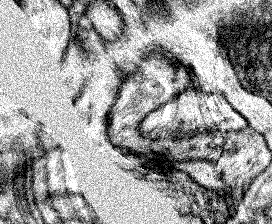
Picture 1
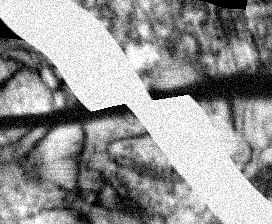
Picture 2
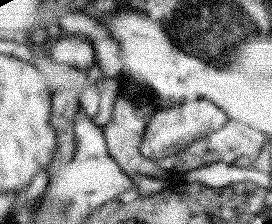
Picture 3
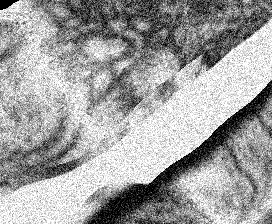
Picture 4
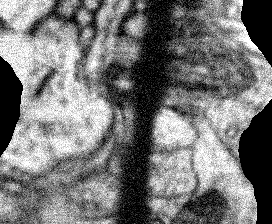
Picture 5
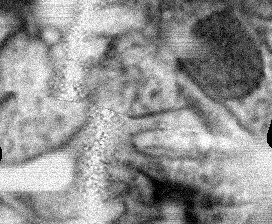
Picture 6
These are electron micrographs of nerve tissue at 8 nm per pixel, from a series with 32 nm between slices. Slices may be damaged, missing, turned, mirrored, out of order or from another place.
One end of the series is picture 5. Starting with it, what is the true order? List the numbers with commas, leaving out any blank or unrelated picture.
5, 6, 2, 4, 1, 3

